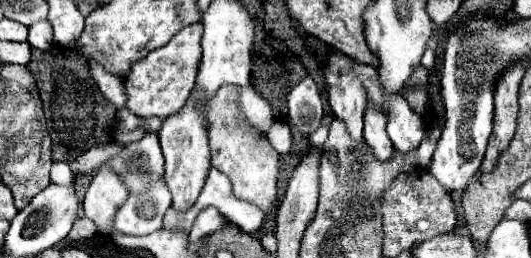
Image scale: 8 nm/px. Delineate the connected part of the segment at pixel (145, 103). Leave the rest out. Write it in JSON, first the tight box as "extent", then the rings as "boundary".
{"extent":[122,22,203,118],"boundary":[[[202,22],[186,26],[166,46],[150,52],[141,60],[132,62],[130,72],[122,78],[126,88],[126,108],[132,114],[140,118],[150,118],[150,116],[166,118],[182,110],[196,82],[196,70],[202,56],[203,31]]]}

